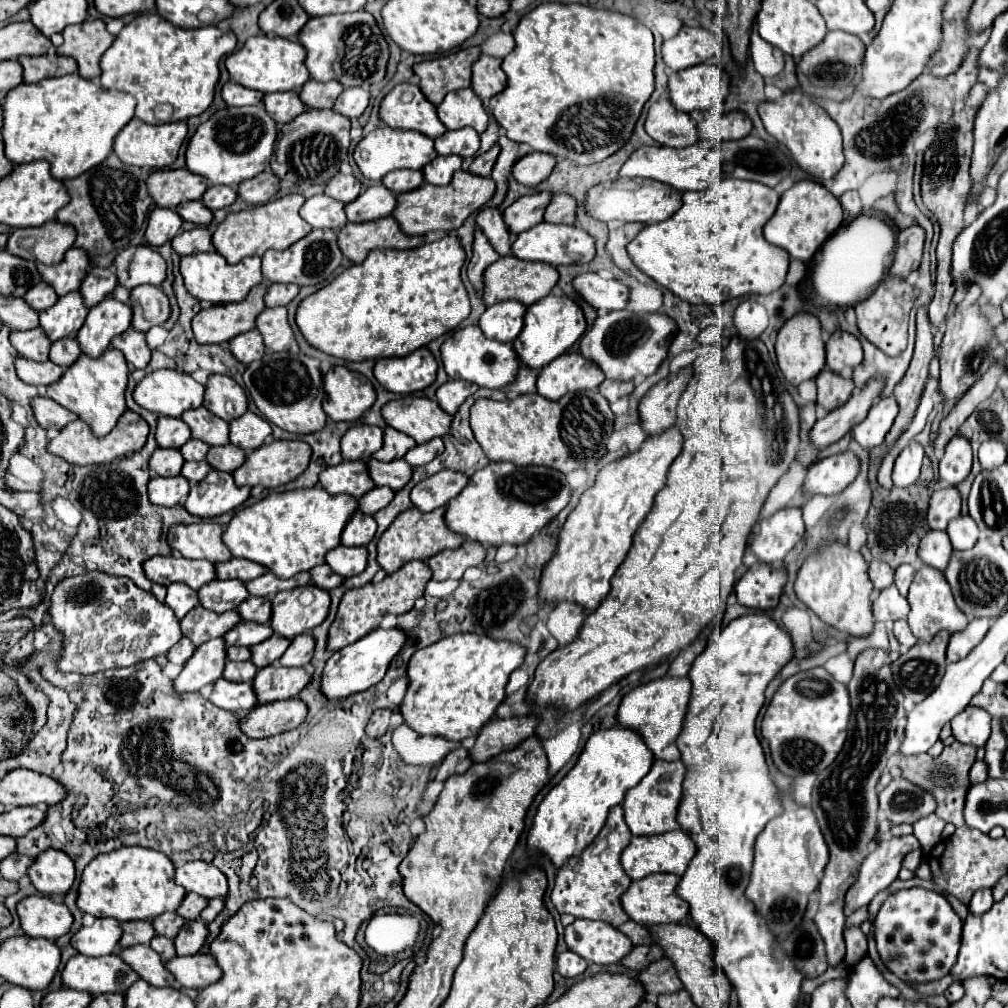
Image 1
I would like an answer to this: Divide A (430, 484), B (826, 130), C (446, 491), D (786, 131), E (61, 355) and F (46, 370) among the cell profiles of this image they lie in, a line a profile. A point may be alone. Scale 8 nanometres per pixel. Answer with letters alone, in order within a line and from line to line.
A C
B D
E
F

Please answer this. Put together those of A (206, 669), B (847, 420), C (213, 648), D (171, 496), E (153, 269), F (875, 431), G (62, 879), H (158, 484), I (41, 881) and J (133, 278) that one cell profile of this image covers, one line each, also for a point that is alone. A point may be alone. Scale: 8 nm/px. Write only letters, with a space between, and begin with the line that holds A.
A C
B
D H
E J
F
G I

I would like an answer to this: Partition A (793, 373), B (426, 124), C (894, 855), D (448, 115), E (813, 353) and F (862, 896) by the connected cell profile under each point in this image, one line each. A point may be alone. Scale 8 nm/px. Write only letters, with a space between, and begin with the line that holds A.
A E
B
C F
D

